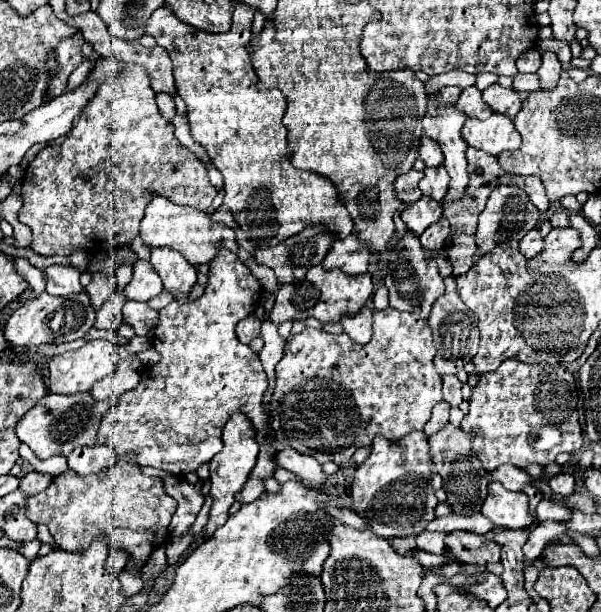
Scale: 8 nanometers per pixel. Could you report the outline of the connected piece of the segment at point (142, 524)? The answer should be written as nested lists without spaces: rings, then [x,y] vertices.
[[[125,455],[117,457],[115,467],[105,475],[81,477],[67,469],[51,481],[51,485],[31,495],[25,501],[25,515],[37,525],[43,523],[55,537],[55,543],[71,553],[87,551],[97,535],[105,535],[109,551],[125,551],[129,555],[125,569],[143,567],[149,555],[169,541],[169,523],[177,509],[177,501],[165,493],[159,477],[149,477],[139,471],[137,463]]]

